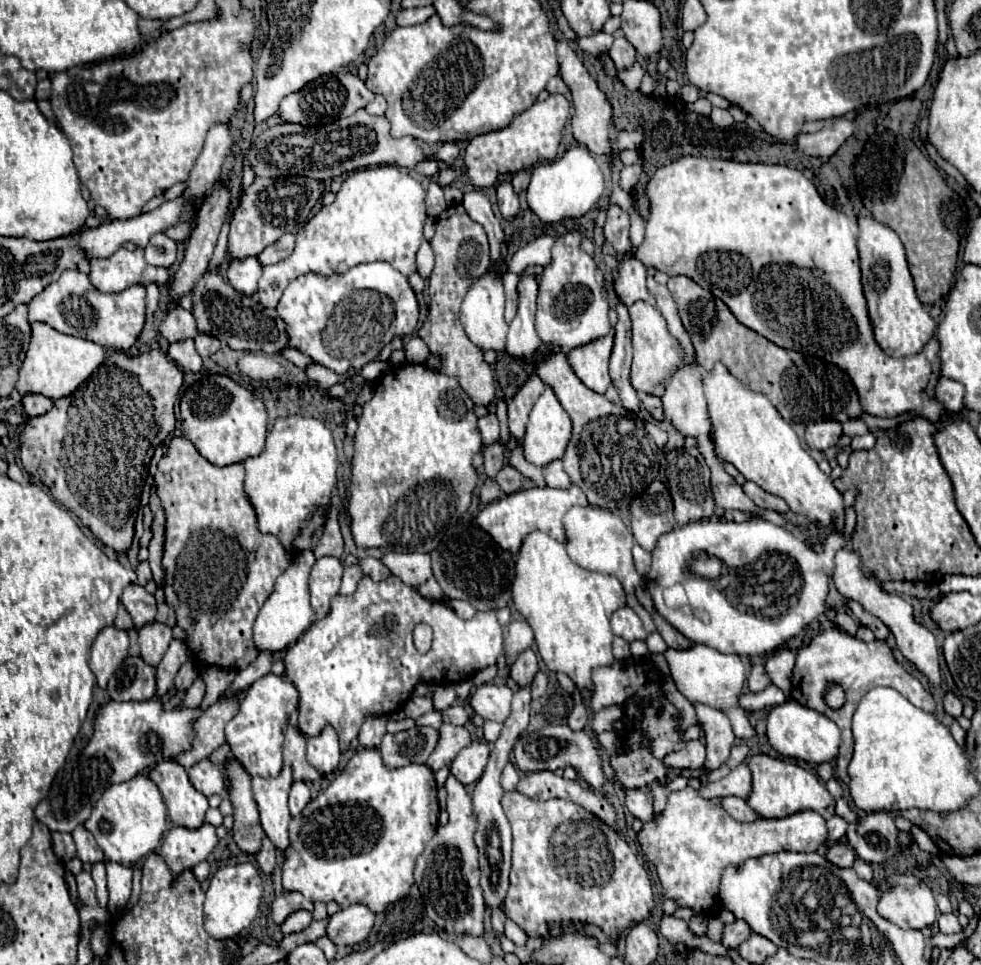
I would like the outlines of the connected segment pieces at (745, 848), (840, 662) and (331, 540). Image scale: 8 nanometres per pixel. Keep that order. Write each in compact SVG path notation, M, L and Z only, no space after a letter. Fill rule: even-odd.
M691 787L675 791L667 799L663 813L653 823L643 825L637 835L645 857L657 867L665 897L675 899L679 907L691 907L695 913L717 913L719 879L727 865L741 865L745 859L777 851L809 853L827 841L825 819L815 811L799 811L783 819L757 819L741 825L729 813L703 797Z
M833 627L833 629L827 629L827 631L819 633L817 637L813 637L811 643L797 653L797 663L795 663L795 669L793 669L791 697L797 703L823 713L825 717L829 717L841 729L841 745L839 745L839 755L837 755L837 775L839 775L839 781L843 785L849 783L847 765L849 765L851 755L853 755L851 717L853 717L861 697L877 685L897 689L907 701L911 701L915 707L923 709L925 713L935 713L937 711L933 695L915 677L911 677L905 669L901 669L897 665L897 661L893 659L893 653L891 653L891 649L885 641L875 639L871 643L863 643L863 641L847 635L845 631ZM833 681L841 683L845 693L847 693L847 703L843 705L843 709L837 709L837 711L827 707L825 701L823 701L823 693L825 693L827 685L833 683Z
M338 494L331 498L331 515L329 515L329 519L325 521L325 529L323 529L323 535L321 535L319 543L317 543L317 547L313 549L313 553L315 553L317 559L327 557L327 555L341 559L343 553L345 553L345 551L343 551L345 545L343 545L343 537L341 537L338 520L341 500Z

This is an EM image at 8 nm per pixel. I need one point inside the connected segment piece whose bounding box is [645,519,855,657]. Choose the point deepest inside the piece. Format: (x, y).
(742, 624)

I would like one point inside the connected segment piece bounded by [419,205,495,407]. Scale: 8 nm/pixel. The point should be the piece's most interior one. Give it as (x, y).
(461, 252)

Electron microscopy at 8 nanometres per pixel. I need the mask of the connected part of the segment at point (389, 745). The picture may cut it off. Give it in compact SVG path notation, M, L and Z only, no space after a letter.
M413 727L395 735L385 735L381 741L381 757L389 767L405 767L407 763L425 763L439 741L439 731L433 727Z

